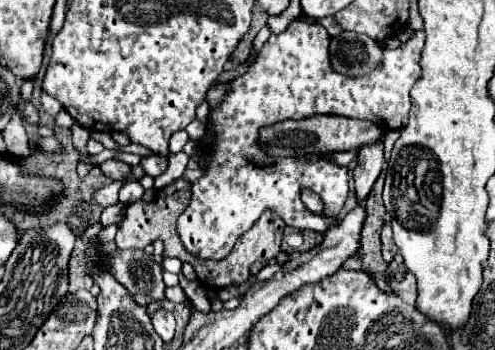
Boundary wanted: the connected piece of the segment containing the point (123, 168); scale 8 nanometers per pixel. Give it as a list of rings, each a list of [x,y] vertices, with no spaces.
[[[104,161],[100,165],[100,171],[110,177],[112,181],[122,181],[126,177],[130,177],[130,165],[122,163],[122,161]]]

